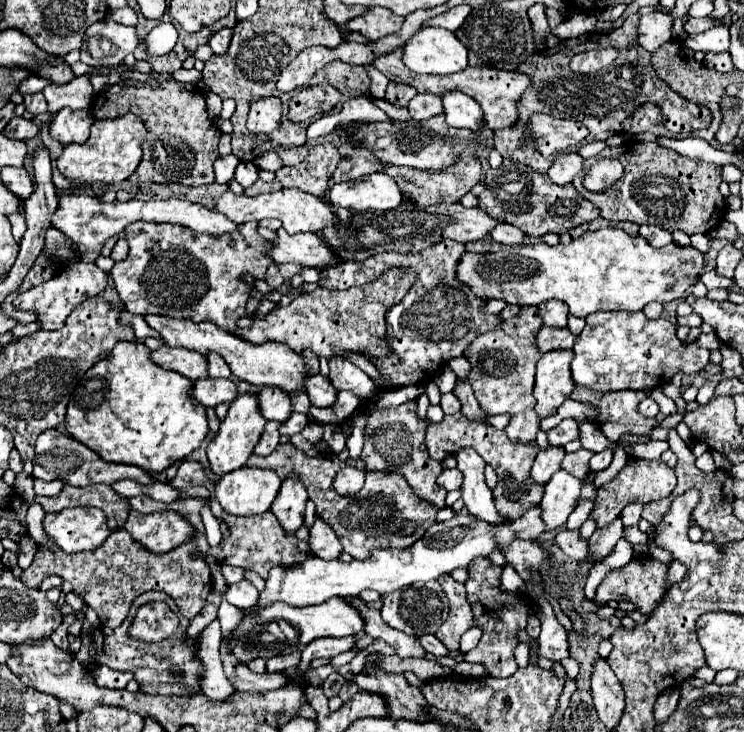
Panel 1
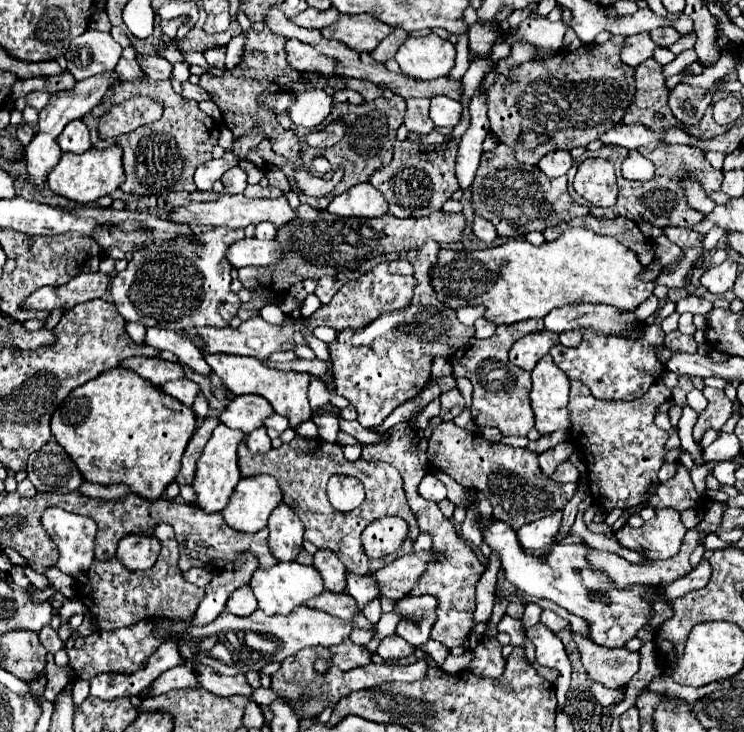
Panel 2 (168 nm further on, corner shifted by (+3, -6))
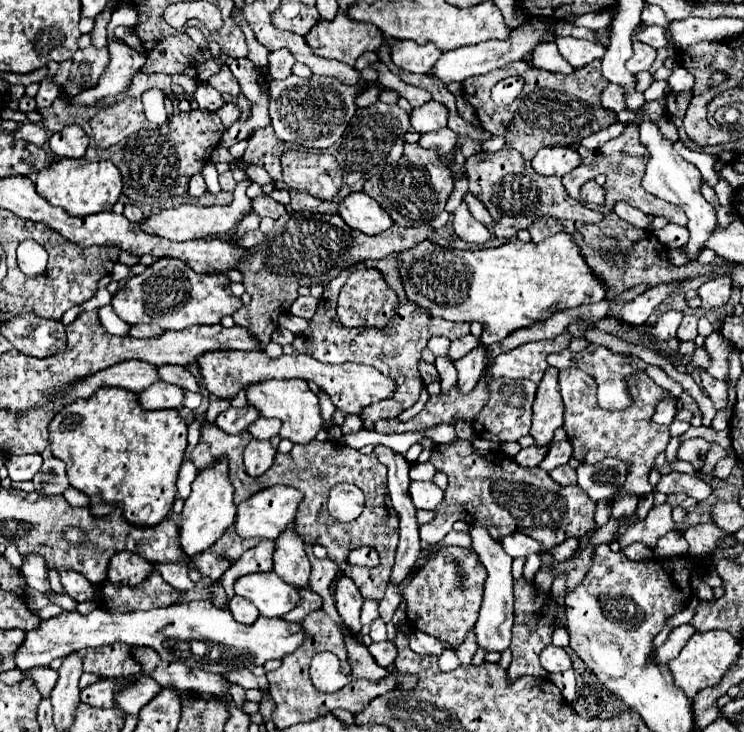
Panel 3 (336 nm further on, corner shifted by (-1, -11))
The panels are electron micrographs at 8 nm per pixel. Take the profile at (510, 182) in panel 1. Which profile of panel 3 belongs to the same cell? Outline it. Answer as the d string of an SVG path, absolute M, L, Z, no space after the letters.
M502 147L496 153L480 151L466 159L466 171L470 181L470 193L474 193L490 211L494 219L494 235L498 239L514 241L520 229L532 227L536 217L556 217L556 219L572 219L580 223L600 223L602 213L594 211L574 199L570 199L568 191L562 185L562 177L542 177L532 169L530 161L520 159L516 149Z

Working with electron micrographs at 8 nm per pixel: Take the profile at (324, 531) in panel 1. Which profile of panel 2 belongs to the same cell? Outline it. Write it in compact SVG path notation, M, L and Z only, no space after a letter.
M318 550L314 554L314 566L316 570L320 570L326 590L334 594L346 592L346 568L336 558L336 554L332 554L330 550Z

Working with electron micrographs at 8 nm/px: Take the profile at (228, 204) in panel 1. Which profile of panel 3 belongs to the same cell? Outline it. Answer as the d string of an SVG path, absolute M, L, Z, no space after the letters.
M244 179L236 185L234 189L234 201L230 205L216 205L216 207L194 207L194 205L180 205L180 207L172 207L172 209L164 209L158 215L150 215L144 225L142 231L170 239L170 241L188 241L188 239L214 239L214 237L222 237L226 233L232 231L232 227L244 219L246 215L254 213L252 211L252 201L246 195L246 189L253 182L250 179Z

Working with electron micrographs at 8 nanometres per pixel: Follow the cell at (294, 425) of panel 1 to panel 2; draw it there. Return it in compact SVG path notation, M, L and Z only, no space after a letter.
M272 414L264 420L264 428L270 438L278 438L288 428L288 418L284 418L280 414Z

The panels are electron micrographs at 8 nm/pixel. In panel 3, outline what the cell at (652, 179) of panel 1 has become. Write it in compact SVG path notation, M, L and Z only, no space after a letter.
M630 121L628 123L628 129L616 137L616 139L610 139L606 145L602 145L598 151L596 151L596 157L594 161L589 165L581 164L576 169L563 176L562 183L568 194L574 200L580 200L580 188L588 179L594 179L599 174L606 175L606 181L608 181L607 198L603 206L596 204L586 204L591 209L600 211L602 214L612 212L611 207L616 201L626 201L630 203L632 207L640 209L642 213L648 213L648 215L654 215L654 217L666 217L670 223L676 223L676 225L686 225L686 215L684 211L680 211L680 207L672 205L672 203L664 203L662 199L656 199L654 195L648 195L642 187L642 177L644 177L644 167L648 163L648 153L644 151L644 145L640 143L640 135L636 131L636 123Z

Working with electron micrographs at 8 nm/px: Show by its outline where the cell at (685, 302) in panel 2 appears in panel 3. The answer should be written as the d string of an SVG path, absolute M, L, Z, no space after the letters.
M676 309L666 311L666 313L654 323L654 327L652 327L652 331L650 331L650 337L654 337L656 341L666 341L666 339L674 337L674 335L676 335L676 329L678 329L678 325L680 325L682 319L684 319L684 311L676 311Z

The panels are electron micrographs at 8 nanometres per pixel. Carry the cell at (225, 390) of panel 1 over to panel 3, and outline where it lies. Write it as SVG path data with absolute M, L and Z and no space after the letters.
M158 381L138 393L138 401L144 409L178 409L184 403L184 391L178 385Z

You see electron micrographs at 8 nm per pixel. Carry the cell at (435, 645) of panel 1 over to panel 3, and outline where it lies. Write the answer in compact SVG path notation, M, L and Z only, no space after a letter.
M392 641L372 643L368 649L370 649L372 657L376 659L376 663L378 663L378 665L382 665L382 667L392 665L392 663L394 663L394 659L396 659L396 645L394 645Z

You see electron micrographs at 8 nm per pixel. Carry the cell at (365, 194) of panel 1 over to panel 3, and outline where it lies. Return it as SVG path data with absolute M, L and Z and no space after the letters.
M364 191L348 195L348 199L342 199L338 205L338 215L358 231L364 231L366 235L382 233L384 229L392 227L394 221L390 215Z

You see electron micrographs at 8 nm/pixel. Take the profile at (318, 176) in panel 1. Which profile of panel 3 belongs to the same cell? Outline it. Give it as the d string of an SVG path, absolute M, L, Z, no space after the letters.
M240 159L240 163L242 163L242 169L246 171L246 175L254 181L254 183L258 183L258 185L266 185L266 183L272 183L272 179L270 179L270 175L266 173L266 169L262 169L262 167L256 167L256 165L246 165L242 159Z

